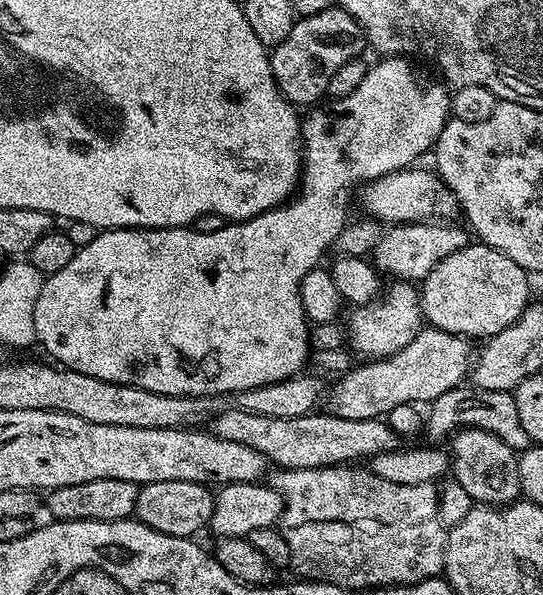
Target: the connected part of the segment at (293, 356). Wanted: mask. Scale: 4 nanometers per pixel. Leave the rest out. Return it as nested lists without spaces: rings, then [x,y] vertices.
[[[387,56],[377,61],[379,64],[371,63],[367,67],[366,73],[364,74],[364,82],[360,82],[360,86],[356,86],[356,90],[352,90],[352,94],[348,94],[344,98],[339,100],[331,99],[330,104],[323,103],[321,106],[315,107],[313,110],[305,113],[304,119],[300,124],[300,139],[302,141],[302,175],[300,177],[300,191],[293,198],[286,201],[286,203],[280,205],[279,208],[273,208],[268,210],[264,214],[260,214],[256,218],[248,218],[247,220],[239,220],[237,222],[226,222],[222,229],[213,231],[212,234],[202,234],[194,232],[193,227],[187,226],[184,228],[107,228],[99,231],[96,238],[92,238],[92,242],[88,242],[88,246],[77,249],[72,258],[72,262],[68,262],[68,266],[64,266],[64,270],[56,270],[56,274],[45,277],[42,282],[42,289],[40,290],[40,298],[36,298],[36,310],[34,311],[34,321],[36,322],[36,340],[42,348],[47,352],[51,361],[57,362],[63,368],[72,368],[74,371],[80,374],[88,374],[92,378],[100,378],[104,382],[116,382],[117,384],[123,384],[124,386],[136,386],[137,388],[143,388],[144,390],[152,390],[156,394],[168,394],[169,396],[217,396],[219,398],[225,397],[225,392],[231,392],[231,394],[237,394],[239,392],[247,392],[253,388],[259,388],[265,384],[275,384],[281,380],[287,380],[293,376],[299,375],[303,371],[302,368],[306,362],[311,359],[312,347],[310,342],[311,325],[308,323],[306,315],[304,314],[304,308],[300,306],[300,282],[304,282],[304,274],[308,274],[308,270],[319,267],[320,261],[318,260],[322,256],[322,252],[329,253],[334,246],[334,239],[336,234],[340,234],[340,230],[346,227],[348,223],[348,215],[346,211],[350,208],[350,199],[355,199],[356,189],[359,186],[365,186],[370,181],[380,178],[384,174],[389,172],[395,172],[401,168],[411,167],[415,163],[414,160],[417,156],[422,156],[433,149],[434,144],[438,141],[438,135],[440,130],[444,130],[447,119],[450,116],[450,97],[451,93],[448,91],[445,83],[439,82],[437,79],[429,80],[426,76],[421,76],[416,69],[413,68],[411,61],[405,56]]]

